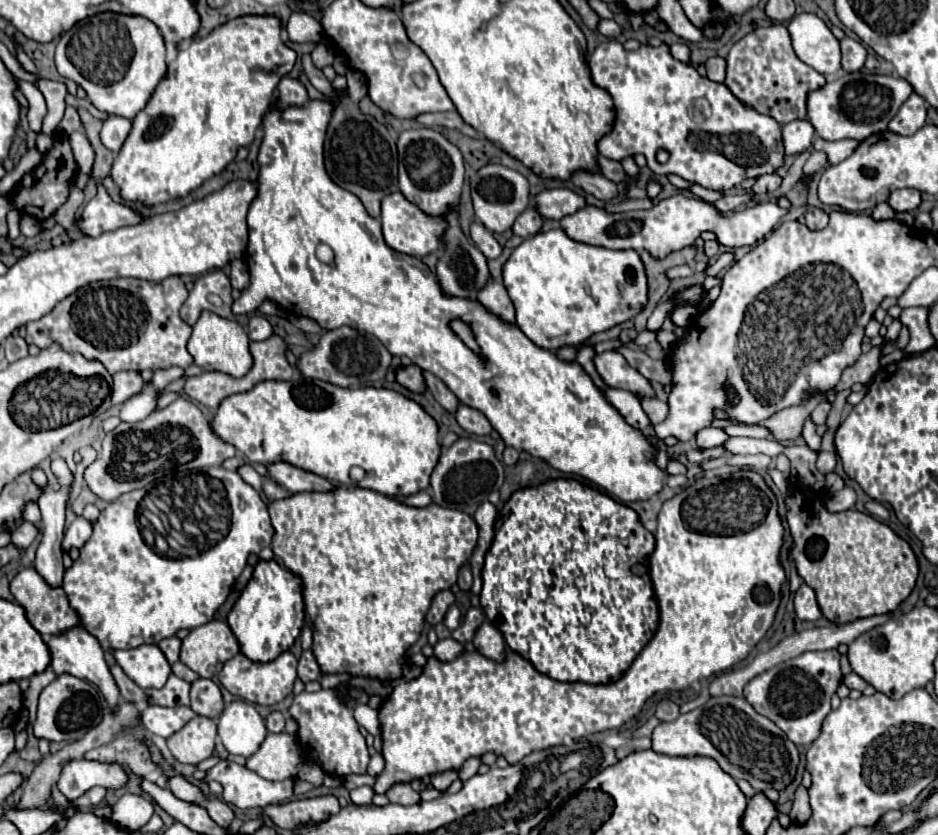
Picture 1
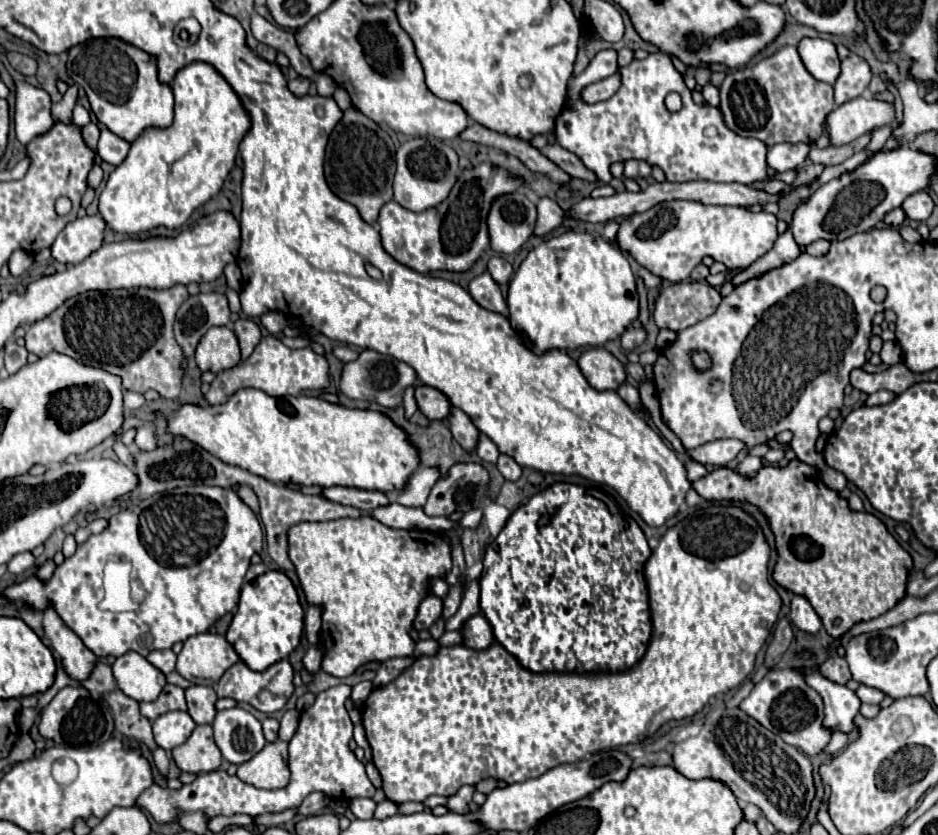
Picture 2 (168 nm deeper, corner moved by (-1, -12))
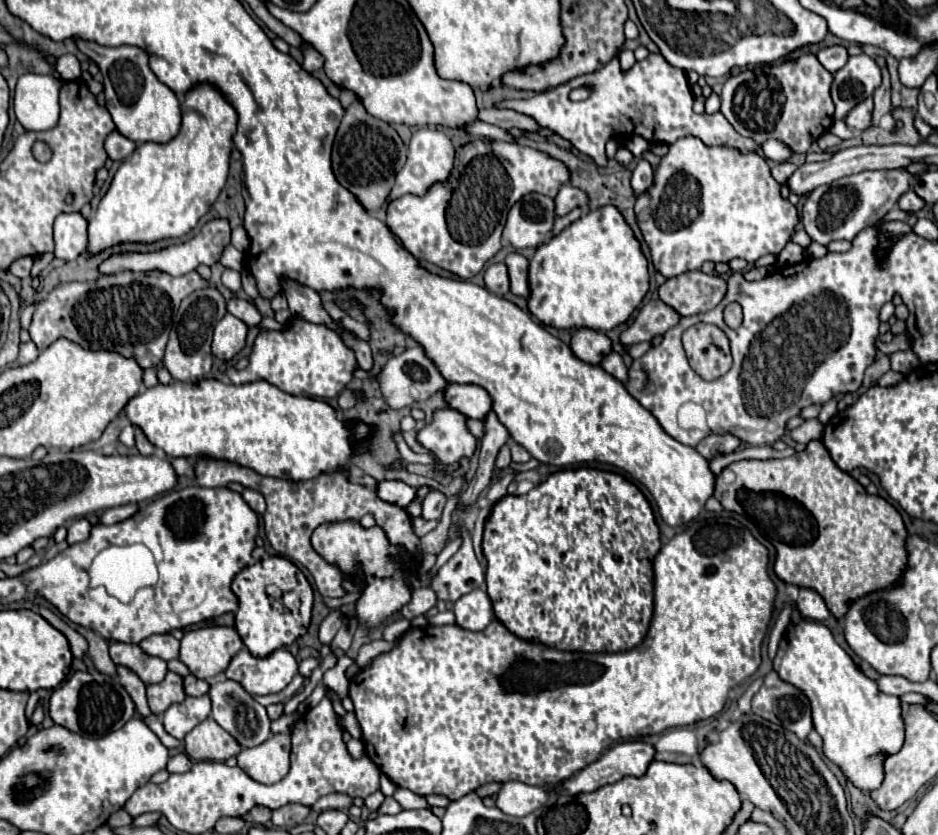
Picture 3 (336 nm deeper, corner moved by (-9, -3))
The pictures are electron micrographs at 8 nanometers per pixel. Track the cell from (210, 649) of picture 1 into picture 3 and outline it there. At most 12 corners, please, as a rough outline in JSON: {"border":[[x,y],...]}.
{"border":[[233,627],[183,635],[179,659],[211,681],[241,649]]}

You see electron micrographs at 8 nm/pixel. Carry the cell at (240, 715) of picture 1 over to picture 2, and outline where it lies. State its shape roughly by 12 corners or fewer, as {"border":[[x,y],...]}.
{"border":[[243,708],[219,710],[215,744],[237,766],[267,744],[259,720]]}

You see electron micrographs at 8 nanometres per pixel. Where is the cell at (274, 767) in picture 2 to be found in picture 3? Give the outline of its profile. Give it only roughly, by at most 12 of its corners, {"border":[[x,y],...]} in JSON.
{"border":[[289,735],[243,749],[237,765],[271,785],[289,771]]}

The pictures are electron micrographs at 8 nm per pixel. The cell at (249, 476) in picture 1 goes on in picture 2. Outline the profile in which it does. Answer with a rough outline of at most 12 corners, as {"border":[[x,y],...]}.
{"border":[[249,486],[237,490],[249,508],[259,512],[259,500]]}

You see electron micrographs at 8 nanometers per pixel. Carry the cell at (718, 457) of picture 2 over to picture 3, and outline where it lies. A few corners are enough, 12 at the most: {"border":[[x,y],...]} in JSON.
{"border":[[707,435],[695,447],[707,461],[739,449],[733,435]]}

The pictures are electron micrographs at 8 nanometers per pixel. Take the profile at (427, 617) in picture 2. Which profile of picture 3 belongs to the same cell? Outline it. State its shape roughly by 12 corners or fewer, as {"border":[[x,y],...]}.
{"border":[[429,587],[411,593],[411,601],[399,609],[399,615],[413,619],[427,613],[437,603]]}

